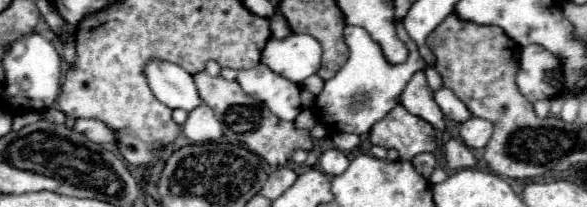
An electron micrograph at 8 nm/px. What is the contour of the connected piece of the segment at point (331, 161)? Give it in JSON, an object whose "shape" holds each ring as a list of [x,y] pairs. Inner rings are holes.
{"shape":[[[325,150],[319,158],[319,170],[327,176],[339,176],[349,166],[347,156],[341,150]]]}

